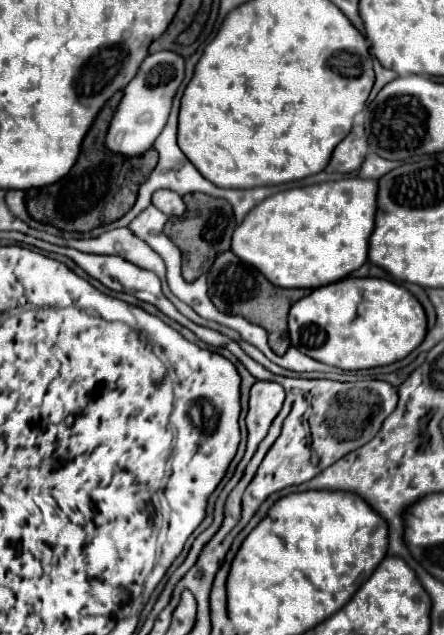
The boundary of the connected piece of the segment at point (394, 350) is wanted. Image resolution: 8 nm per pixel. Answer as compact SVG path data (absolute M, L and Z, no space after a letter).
M351 277L319 287L311 295L299 299L289 311L291 345L301 349L301 353L313 357L315 361L345 371L371 369L395 363L405 355L409 355L423 341L425 333L427 333L427 319L421 303L405 287L377 277L363 277L363 279Z

